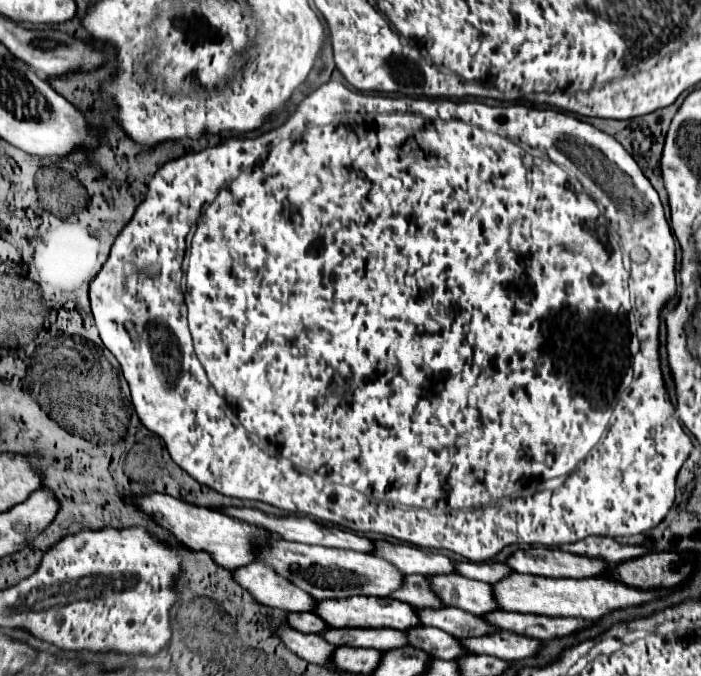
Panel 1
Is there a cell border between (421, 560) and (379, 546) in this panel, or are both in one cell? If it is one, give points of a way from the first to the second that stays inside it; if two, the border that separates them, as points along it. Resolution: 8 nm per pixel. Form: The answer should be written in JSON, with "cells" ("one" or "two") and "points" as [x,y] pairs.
{"cells":"one","points":[[400,558]]}

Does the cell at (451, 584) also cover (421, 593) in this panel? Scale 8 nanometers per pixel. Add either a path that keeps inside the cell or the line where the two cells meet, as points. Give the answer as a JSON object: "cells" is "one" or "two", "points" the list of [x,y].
{"cells":"two","points":[[426,576],[426,579],[429,581],[430,587],[433,589],[433,592],[438,596],[438,599],[443,603],[443,606]]}

